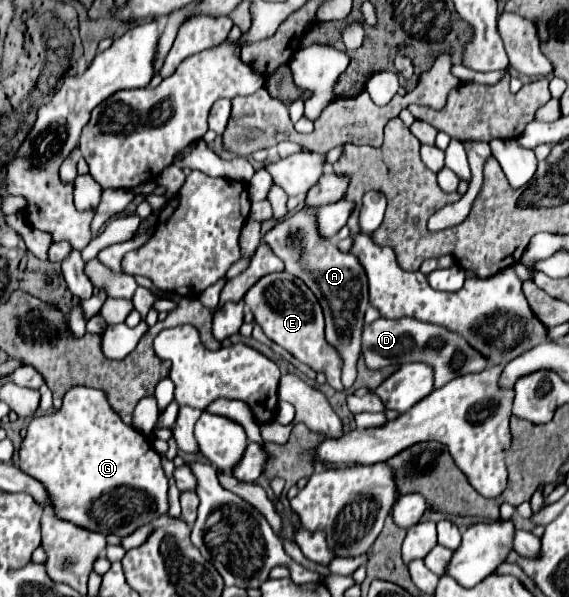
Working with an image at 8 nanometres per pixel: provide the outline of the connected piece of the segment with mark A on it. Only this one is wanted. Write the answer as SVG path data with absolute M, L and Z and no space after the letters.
M301 208L297 214L279 220L267 234L265 242L273 248L277 258L285 262L285 272L299 276L317 296L325 314L325 338L333 344L343 358L343 386L349 390L357 376L357 358L361 352L363 316L369 304L367 276L357 256L343 254L333 240L321 238L315 224L317 208Z

